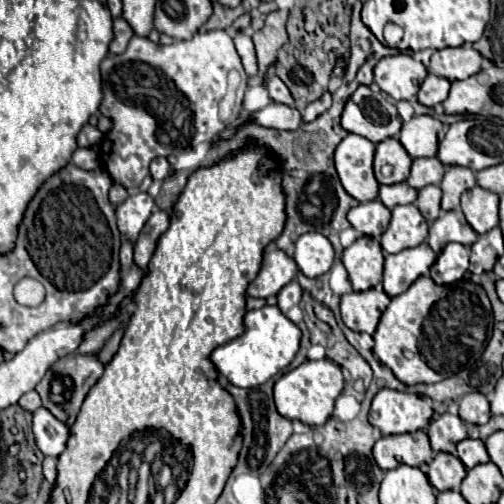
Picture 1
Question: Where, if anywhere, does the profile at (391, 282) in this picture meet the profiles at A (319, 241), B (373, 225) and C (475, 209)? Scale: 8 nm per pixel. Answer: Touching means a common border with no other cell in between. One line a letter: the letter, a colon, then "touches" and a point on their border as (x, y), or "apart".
A: apart
B: apart
C: apart

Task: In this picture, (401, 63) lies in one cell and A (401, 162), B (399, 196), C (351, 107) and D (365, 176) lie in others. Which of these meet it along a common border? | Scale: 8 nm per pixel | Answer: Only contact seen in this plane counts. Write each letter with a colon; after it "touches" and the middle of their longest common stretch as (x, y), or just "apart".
A: apart
B: apart
C: touches (387, 96)
D: apart

